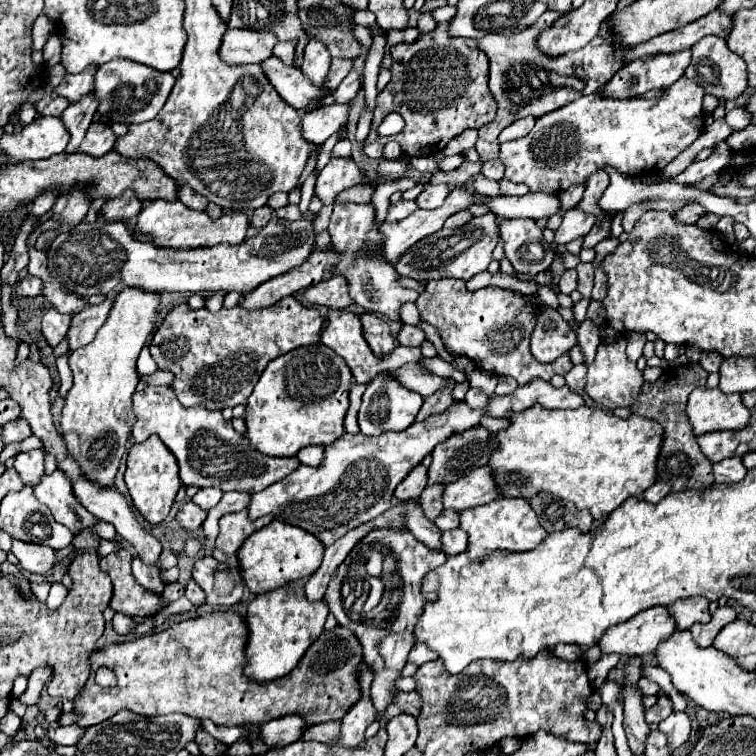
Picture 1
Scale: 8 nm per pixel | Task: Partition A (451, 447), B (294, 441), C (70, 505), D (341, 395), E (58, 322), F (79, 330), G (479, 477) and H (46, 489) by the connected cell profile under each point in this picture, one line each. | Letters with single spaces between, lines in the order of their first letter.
A
B D
C H
E
F
G

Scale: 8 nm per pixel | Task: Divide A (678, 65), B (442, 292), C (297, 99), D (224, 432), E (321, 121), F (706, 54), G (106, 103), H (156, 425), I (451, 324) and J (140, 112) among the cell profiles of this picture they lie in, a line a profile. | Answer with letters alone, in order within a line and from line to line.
A
B I
C
D H
E
F
G J

